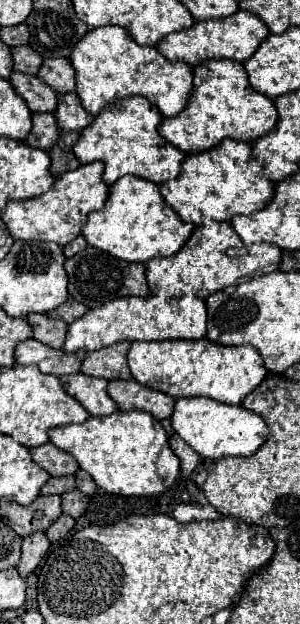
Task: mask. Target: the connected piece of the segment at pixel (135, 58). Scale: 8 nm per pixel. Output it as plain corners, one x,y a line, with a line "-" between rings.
115,25
91,29
79,39
69,57
75,69
77,97
91,115
99,113
105,103
113,103
131,95
145,97
163,117
173,117
183,111
193,91
193,69
183,61
169,61
155,47
137,45
125,29

